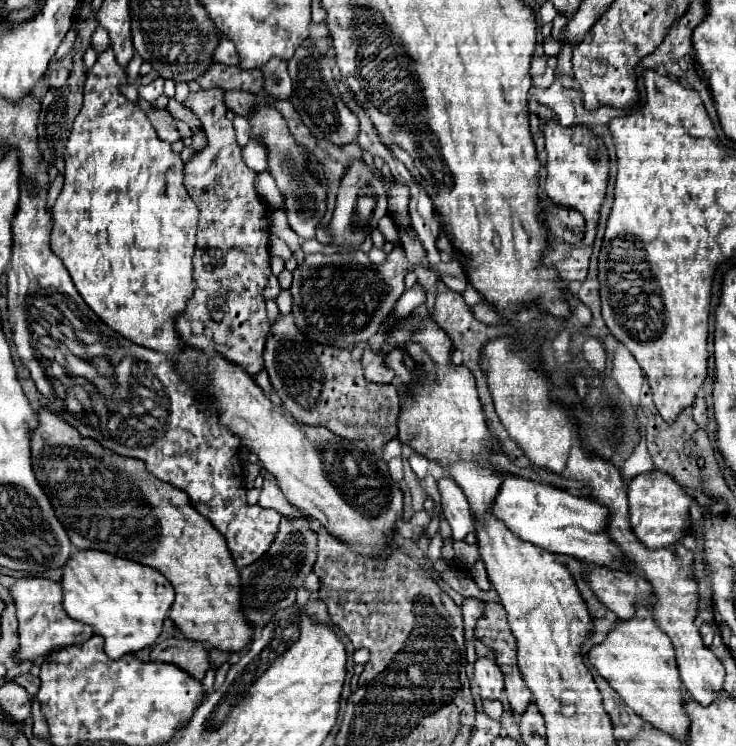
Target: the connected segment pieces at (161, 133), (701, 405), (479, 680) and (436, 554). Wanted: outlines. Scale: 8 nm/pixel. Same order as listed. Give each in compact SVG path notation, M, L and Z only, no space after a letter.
M143 105L141 109L147 113L149 121L153 123L157 137L165 139L167 143L175 143L177 139L181 139L181 135L175 129L175 119L171 117L171 113L167 109L153 109L151 105Z
M697 397L697 399L695 399L695 405L693 405L691 413L693 413L693 421L695 421L701 429L705 429L705 427L707 427L709 417L707 417L707 405L705 405L705 401L703 401L701 397Z
M477 659L473 681L479 687L481 699L501 699L503 693L503 675L493 659Z
M440 532L437 533L430 539L429 549L427 549L427 555L429 555L429 559L431 561L437 561L437 559L441 559L441 550L443 547L443 539L440 535Z

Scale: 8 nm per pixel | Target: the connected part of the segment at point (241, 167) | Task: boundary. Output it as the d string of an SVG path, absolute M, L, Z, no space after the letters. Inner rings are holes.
M207 89L191 93L183 103L201 121L207 135L205 149L197 151L183 167L183 183L191 199L199 207L197 221L197 255L201 263L195 273L195 295L189 299L175 329L185 339L185 345L201 351L217 351L231 363L237 363L249 375L257 375L263 369L263 347L269 333L269 319L265 313L263 289L267 285L269 267L269 213L267 205L255 191L255 177L243 159L241 147L235 143L233 123L225 117L223 89ZM221 159L221 163L219 163ZM221 181L227 181L221 185ZM217 293L225 293L227 311L223 321L211 321L207 311L207 299Z

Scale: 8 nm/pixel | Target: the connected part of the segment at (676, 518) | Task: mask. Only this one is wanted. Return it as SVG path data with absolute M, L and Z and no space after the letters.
M649 471L629 481L629 521L633 533L647 547L659 549L677 543L691 531L691 497L687 491L665 471Z

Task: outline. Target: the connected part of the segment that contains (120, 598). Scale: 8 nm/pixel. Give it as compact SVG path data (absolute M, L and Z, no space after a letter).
M77 551L63 567L63 607L69 617L87 623L105 639L111 659L151 647L175 599L173 585L155 569L103 551Z

